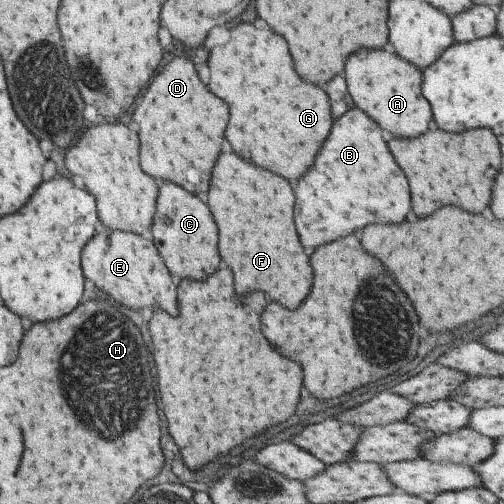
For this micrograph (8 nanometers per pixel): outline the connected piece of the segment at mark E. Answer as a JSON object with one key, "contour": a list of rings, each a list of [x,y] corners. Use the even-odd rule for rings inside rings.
{"contour":[[[104,228],[86,244],[82,252],[82,270],[84,276],[92,280],[98,290],[106,292],[112,300],[130,310],[152,306],[162,308],[170,316],[178,316],[176,284],[172,282],[164,260],[150,240],[144,240],[134,233],[112,232],[109,228]]]}

